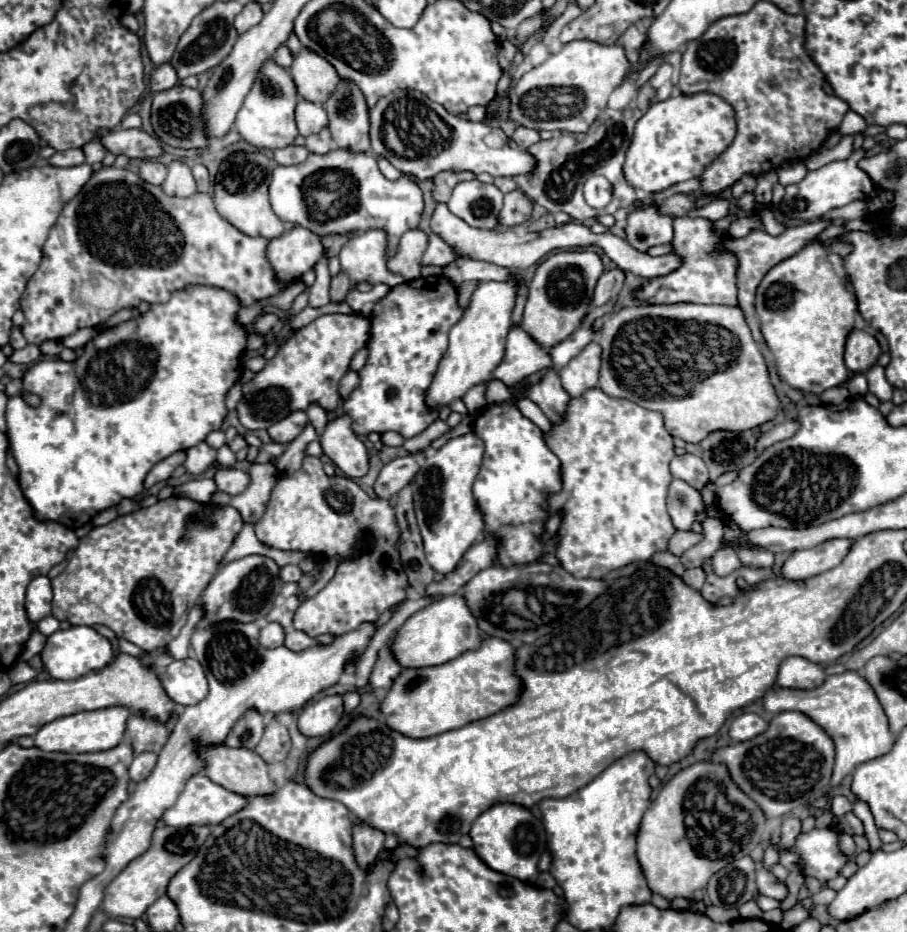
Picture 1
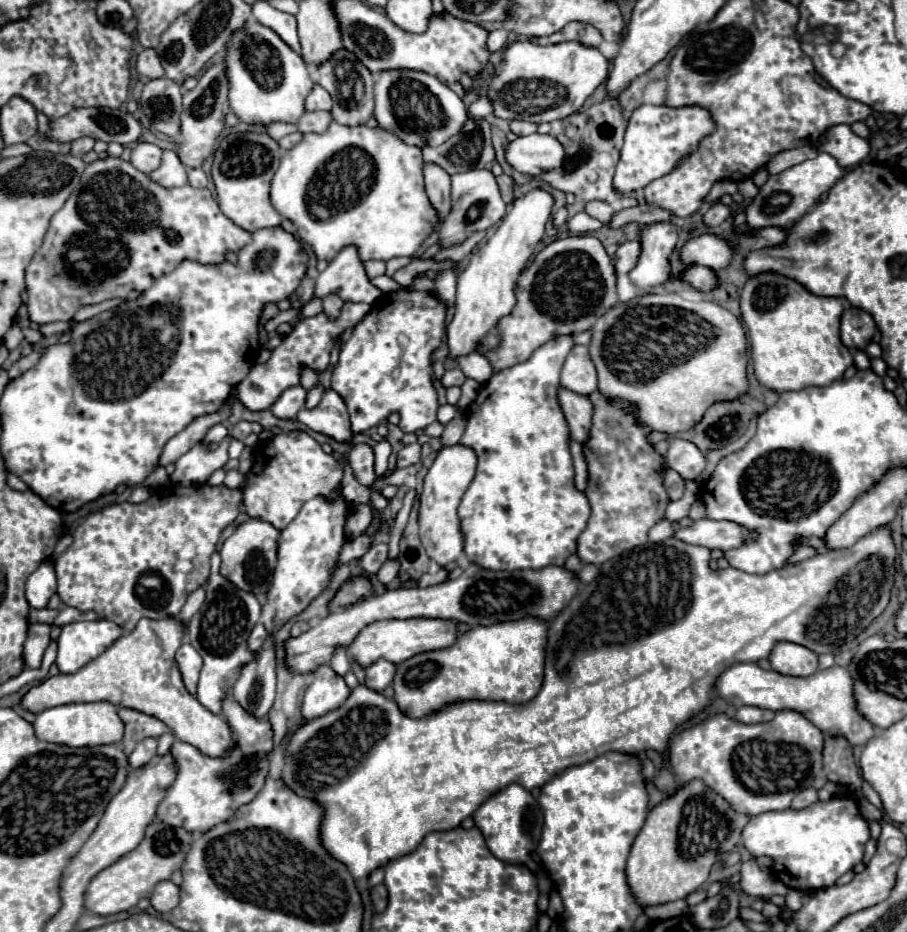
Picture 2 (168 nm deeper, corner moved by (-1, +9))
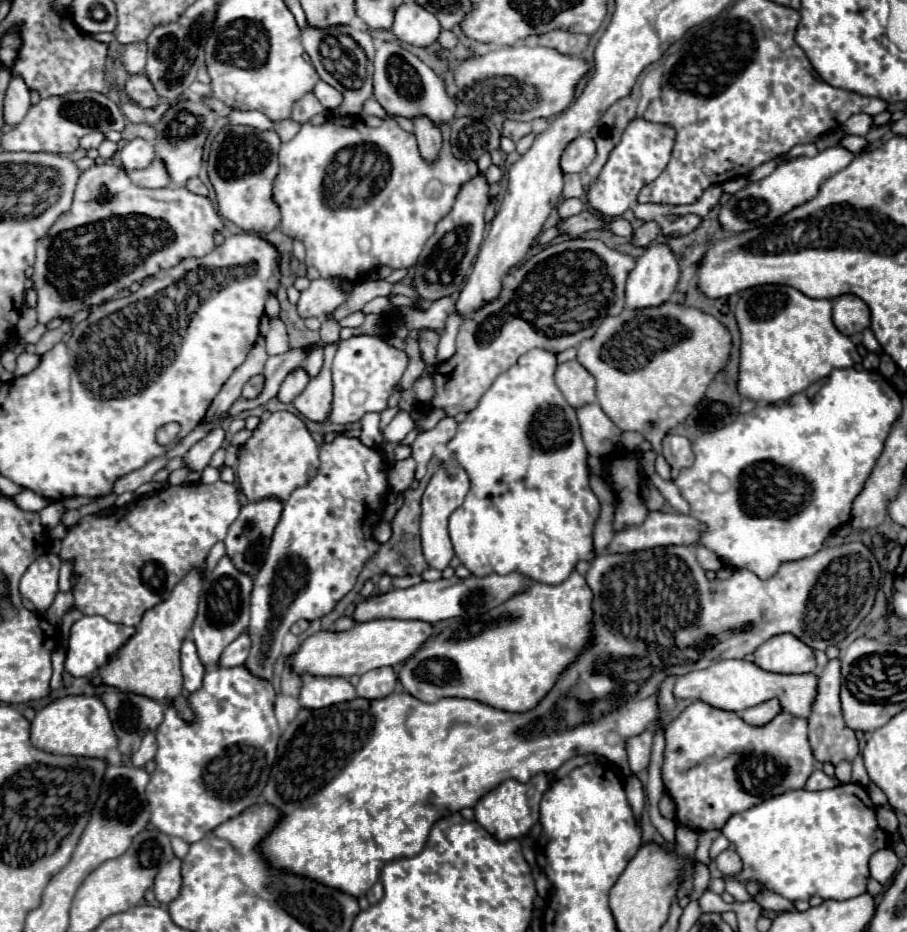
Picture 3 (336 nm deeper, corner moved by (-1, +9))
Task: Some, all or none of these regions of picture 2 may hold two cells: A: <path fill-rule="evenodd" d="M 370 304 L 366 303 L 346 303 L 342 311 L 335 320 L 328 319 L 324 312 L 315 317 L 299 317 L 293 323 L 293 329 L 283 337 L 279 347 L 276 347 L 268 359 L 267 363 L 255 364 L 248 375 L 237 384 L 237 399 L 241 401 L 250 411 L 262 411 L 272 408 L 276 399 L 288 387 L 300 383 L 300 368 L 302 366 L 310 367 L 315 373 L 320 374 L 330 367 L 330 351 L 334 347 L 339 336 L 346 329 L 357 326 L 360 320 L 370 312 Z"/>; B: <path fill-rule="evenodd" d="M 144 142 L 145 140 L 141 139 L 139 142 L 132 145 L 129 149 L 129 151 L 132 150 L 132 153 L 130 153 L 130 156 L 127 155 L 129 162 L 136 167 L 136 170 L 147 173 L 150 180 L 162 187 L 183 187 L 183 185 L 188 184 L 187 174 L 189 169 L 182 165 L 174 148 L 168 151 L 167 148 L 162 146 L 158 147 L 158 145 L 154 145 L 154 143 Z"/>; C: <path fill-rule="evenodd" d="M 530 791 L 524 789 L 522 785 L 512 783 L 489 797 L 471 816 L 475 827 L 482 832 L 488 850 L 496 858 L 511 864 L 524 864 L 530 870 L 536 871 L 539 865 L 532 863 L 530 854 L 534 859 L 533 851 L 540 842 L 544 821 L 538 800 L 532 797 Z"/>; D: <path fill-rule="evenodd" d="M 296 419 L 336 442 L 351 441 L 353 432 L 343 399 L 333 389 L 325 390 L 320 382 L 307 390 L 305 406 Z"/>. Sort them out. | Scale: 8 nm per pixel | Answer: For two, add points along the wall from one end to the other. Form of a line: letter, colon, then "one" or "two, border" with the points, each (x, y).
A: one
B: two, border (164, 148), (160, 155), (159, 164), (147, 174)
C: one
D: two, border (325, 390), (320, 400), (313, 407), (304, 406)

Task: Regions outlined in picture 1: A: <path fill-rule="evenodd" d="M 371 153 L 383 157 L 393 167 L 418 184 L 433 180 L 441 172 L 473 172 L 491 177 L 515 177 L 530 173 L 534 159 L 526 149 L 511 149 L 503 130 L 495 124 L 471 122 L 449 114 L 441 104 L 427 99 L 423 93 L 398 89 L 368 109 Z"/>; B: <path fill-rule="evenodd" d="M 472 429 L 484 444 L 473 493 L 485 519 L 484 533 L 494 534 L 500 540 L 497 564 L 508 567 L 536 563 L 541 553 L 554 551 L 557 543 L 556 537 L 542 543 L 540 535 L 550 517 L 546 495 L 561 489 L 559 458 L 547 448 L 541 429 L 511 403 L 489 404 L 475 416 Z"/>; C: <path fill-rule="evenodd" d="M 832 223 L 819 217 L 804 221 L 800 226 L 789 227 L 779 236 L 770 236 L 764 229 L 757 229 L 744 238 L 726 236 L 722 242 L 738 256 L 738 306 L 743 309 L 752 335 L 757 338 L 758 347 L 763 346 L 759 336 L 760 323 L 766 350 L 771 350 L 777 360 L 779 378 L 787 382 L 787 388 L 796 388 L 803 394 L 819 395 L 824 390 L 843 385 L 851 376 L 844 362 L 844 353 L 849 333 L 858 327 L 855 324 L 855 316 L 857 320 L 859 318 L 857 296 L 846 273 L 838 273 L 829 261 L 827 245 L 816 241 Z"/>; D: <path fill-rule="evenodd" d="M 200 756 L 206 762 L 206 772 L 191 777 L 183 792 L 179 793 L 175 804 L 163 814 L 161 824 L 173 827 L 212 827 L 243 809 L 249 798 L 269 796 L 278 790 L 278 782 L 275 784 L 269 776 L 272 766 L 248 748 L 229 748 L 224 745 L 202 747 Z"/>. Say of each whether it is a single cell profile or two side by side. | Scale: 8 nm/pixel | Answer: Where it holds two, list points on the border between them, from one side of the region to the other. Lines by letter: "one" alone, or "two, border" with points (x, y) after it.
A: one
B: one
C: two, border (815, 241), (811, 240), (799, 251), (779, 261), (762, 278), (754, 300), (760, 322)
D: two, border (205, 773), (212, 781), (228, 790), (243, 795), (247, 799)

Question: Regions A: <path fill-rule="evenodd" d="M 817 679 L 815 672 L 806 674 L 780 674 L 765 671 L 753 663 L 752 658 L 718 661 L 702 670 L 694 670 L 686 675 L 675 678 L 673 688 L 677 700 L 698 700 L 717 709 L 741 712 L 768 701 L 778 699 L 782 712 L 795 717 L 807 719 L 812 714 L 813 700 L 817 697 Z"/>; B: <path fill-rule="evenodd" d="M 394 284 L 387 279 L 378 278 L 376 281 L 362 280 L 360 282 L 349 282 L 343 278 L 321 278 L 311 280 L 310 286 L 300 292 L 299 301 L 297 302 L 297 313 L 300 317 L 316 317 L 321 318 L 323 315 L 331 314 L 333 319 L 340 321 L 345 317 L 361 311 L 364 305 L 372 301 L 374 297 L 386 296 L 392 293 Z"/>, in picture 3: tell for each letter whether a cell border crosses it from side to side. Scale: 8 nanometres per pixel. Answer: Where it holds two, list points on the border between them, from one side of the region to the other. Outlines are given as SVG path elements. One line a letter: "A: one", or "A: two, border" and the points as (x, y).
A: one
B: two, border (357, 282), (347, 299), (330, 313)

